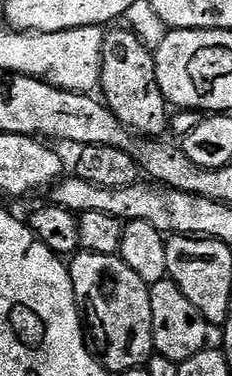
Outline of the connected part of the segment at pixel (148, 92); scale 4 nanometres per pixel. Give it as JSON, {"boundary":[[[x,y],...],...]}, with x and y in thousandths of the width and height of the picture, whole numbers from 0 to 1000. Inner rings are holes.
{"boundary":[[[496,69],[466,85],[478,88],[440,98],[427,130],[427,234],[444,274],[569,351],[698,364],[728,340],[728,279],[677,218],[664,136],[560,72]]]}

